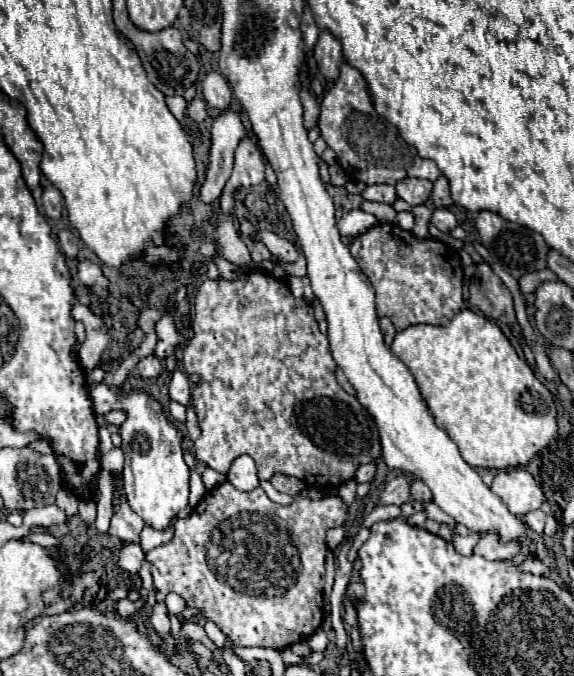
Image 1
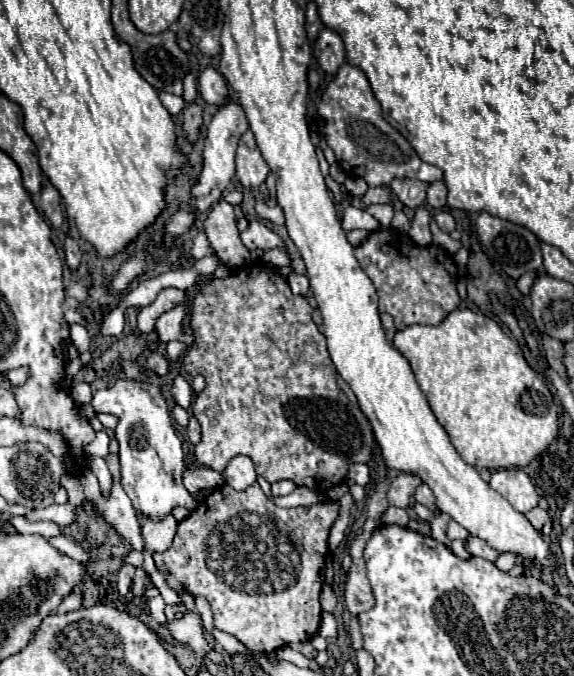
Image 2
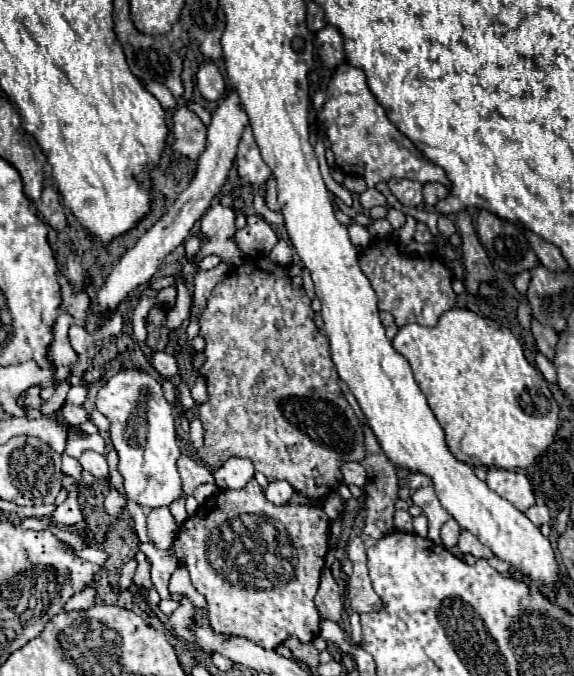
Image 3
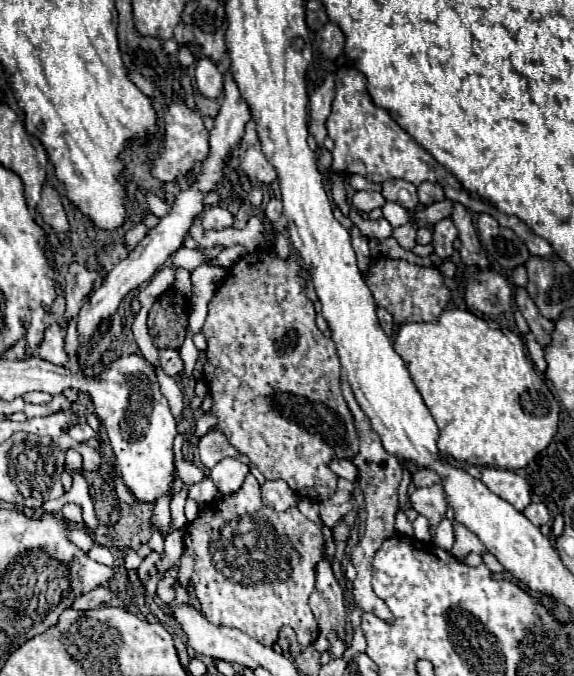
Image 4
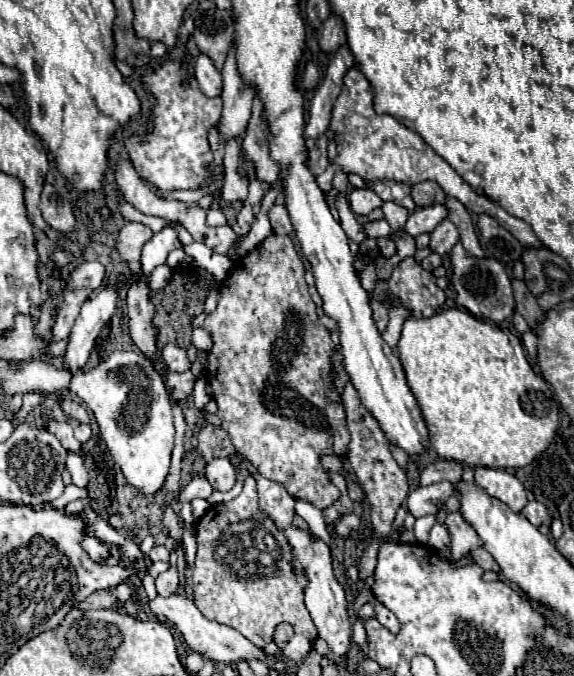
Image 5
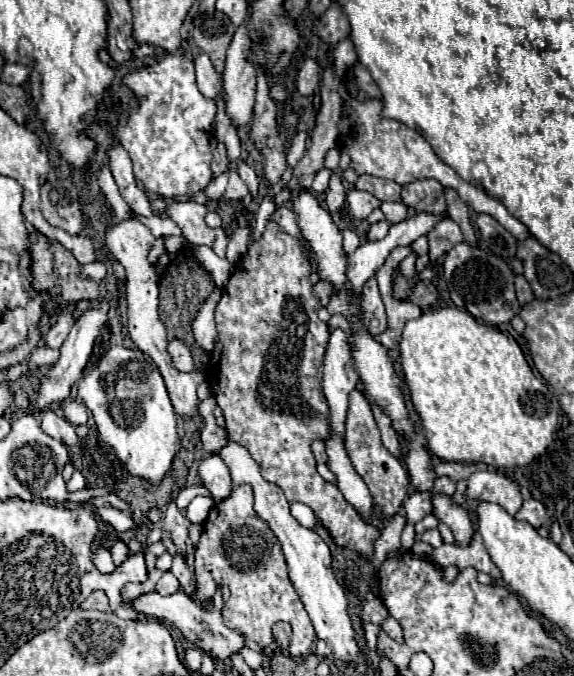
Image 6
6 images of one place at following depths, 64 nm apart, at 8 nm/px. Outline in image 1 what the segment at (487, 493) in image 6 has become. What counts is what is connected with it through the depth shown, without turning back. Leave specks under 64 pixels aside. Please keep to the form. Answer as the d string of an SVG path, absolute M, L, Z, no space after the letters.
M510 468L496 474L492 492L508 506L508 510L516 516L524 516L542 506L544 492L534 476L522 468Z

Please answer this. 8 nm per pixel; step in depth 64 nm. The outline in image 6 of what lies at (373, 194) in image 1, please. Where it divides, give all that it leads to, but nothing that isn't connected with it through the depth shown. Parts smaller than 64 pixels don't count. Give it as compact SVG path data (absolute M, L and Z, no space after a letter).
M352 190L346 196L346 204L348 204L348 212L352 218L356 220L366 220L368 214L380 206L380 200L374 198L370 192L362 192L362 190Z

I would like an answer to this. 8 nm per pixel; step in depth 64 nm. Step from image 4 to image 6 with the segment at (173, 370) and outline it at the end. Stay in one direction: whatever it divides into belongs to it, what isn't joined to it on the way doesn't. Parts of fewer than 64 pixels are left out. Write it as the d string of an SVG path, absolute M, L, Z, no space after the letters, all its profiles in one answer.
M172 340L168 344L168 354L172 358L172 364L176 370L180 372L192 372L194 370L194 360L190 350L186 348L186 344L182 344L180 340Z

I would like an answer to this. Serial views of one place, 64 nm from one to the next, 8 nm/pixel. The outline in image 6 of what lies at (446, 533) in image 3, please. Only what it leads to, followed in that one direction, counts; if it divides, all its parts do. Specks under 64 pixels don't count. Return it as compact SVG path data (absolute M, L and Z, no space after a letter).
M438 528L426 530L426 532L422 532L422 534L416 534L416 540L422 540L422 542L426 542L426 544L438 544L438 546L444 544L444 542L442 542L442 536L440 536L440 532L438 532Z

